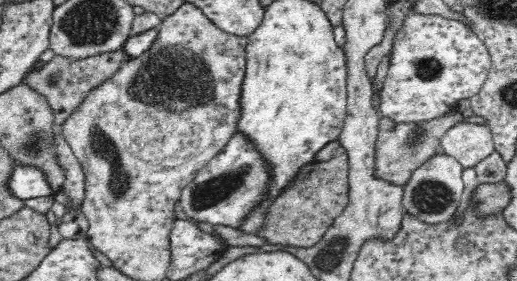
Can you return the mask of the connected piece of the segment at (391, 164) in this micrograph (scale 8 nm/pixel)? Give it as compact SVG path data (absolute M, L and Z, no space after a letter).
M456 110L443 117L417 126L415 124L395 123L391 119L381 116L380 133L375 145L375 174L379 178L385 178L389 182L393 182L393 184L405 185L415 170L440 152L440 141L445 136L445 133L463 121L462 113Z

